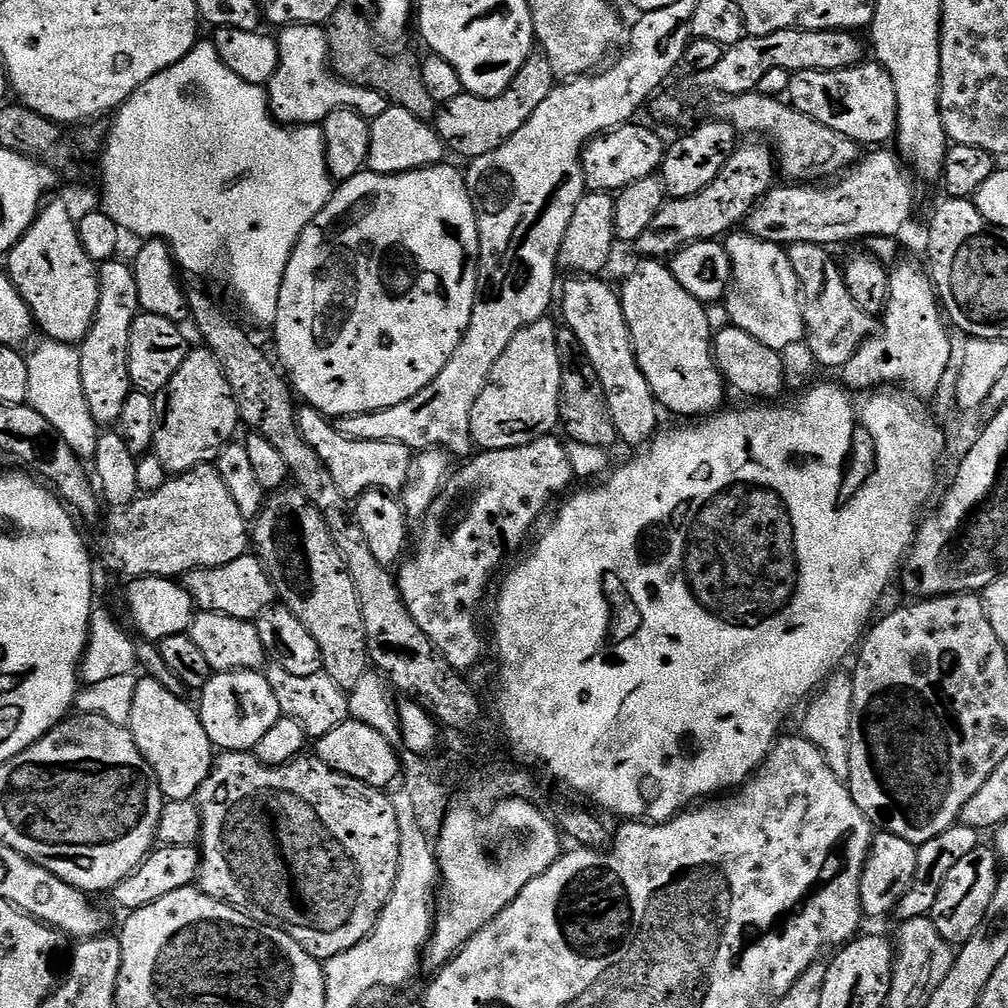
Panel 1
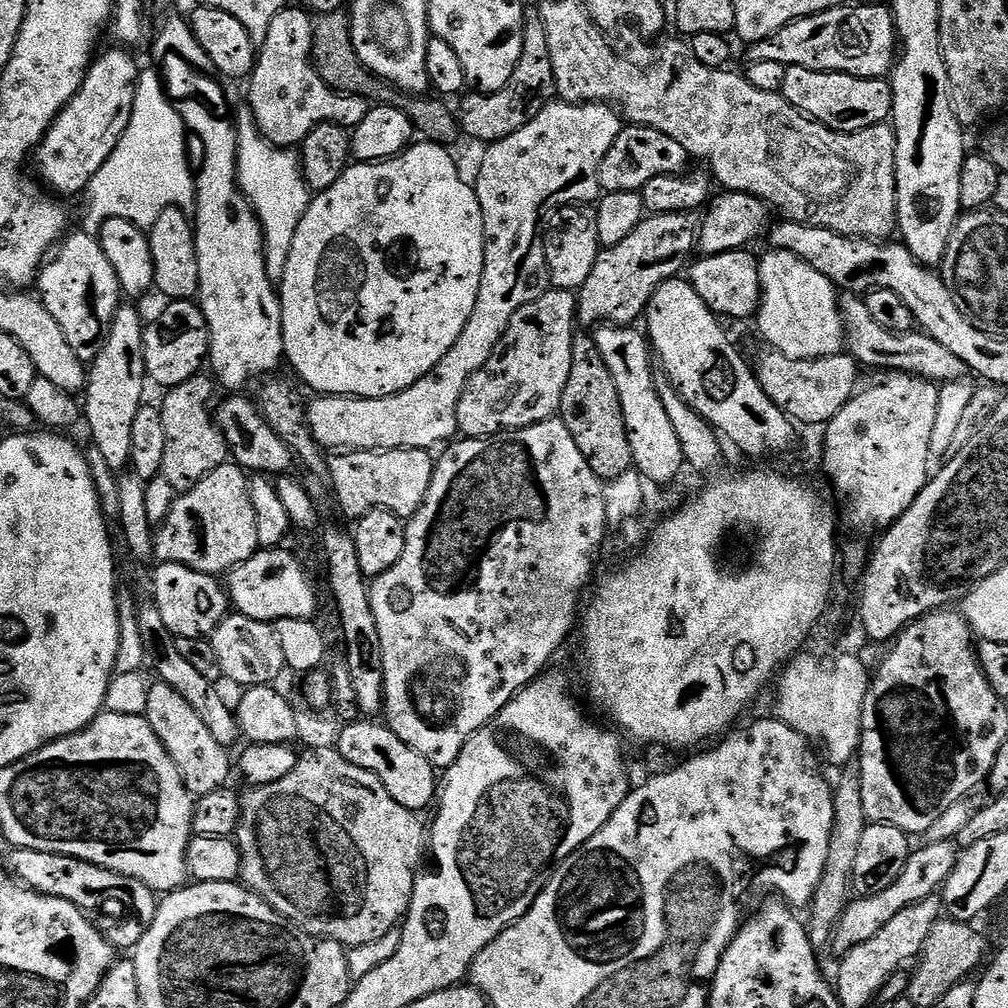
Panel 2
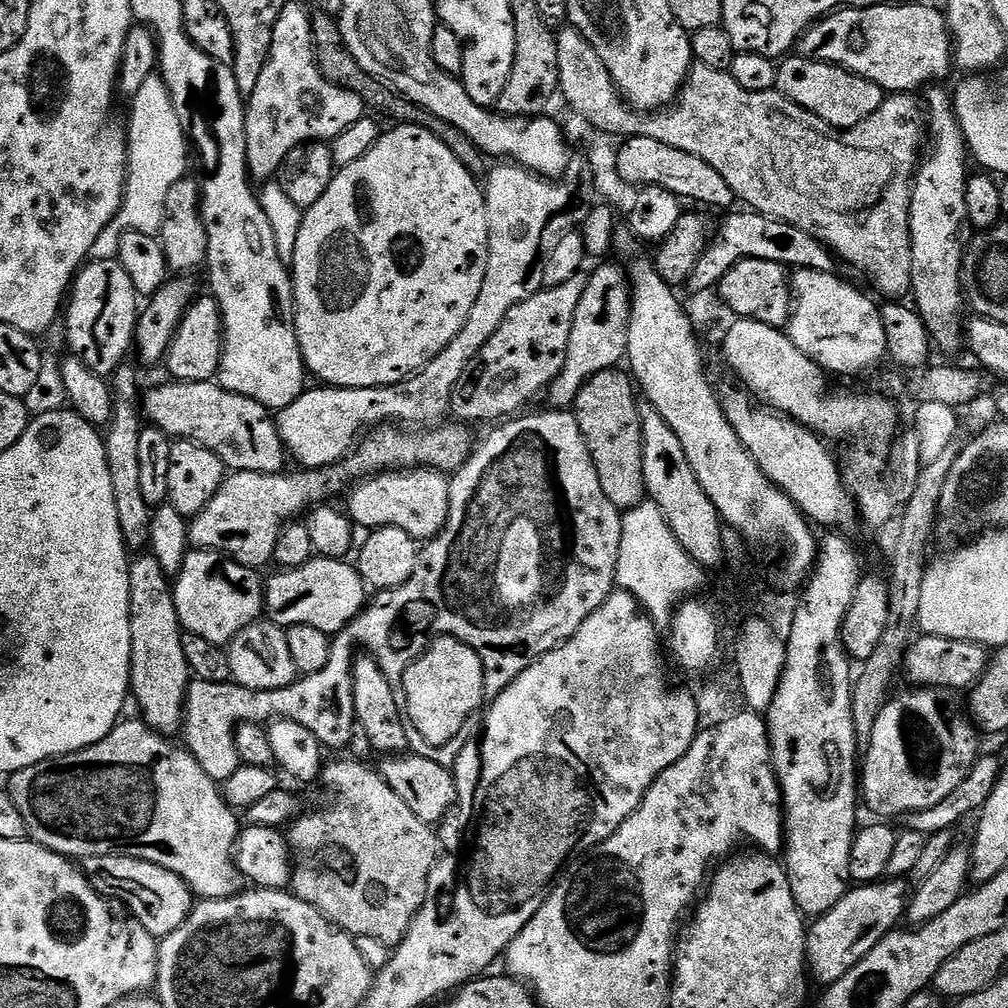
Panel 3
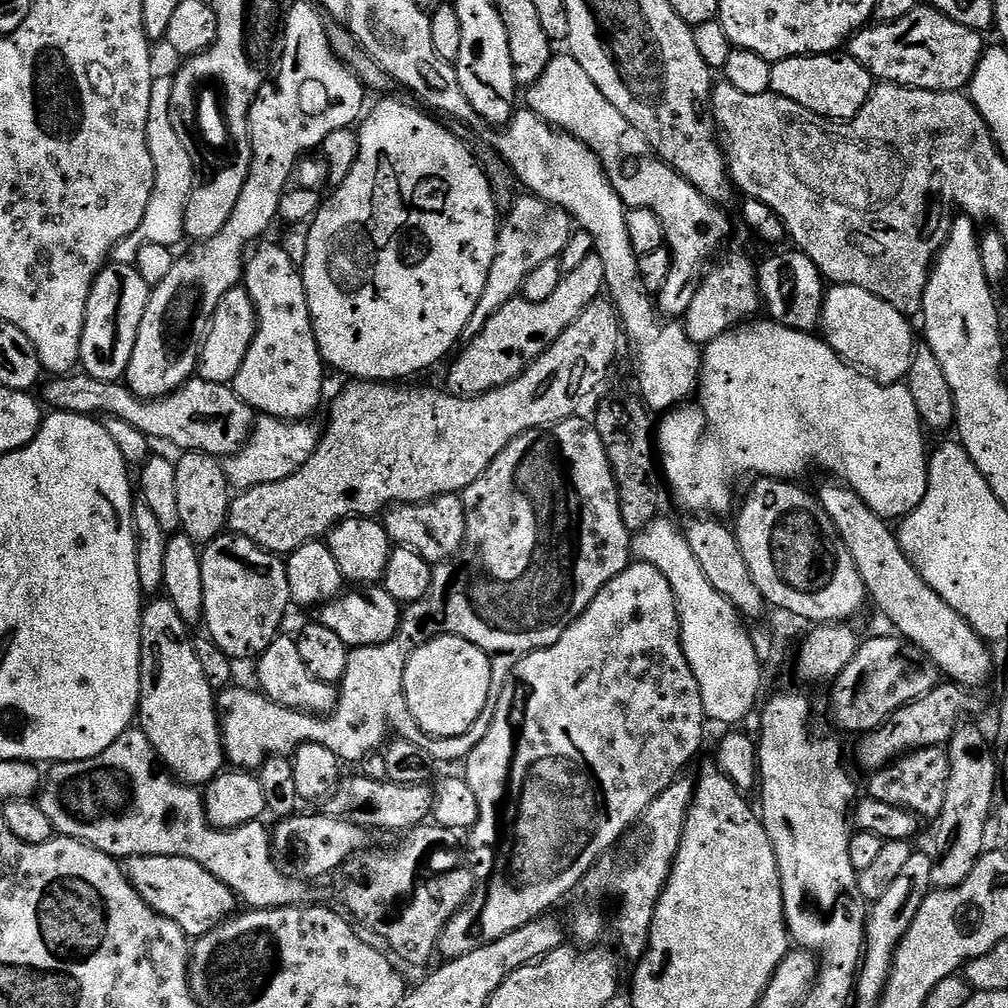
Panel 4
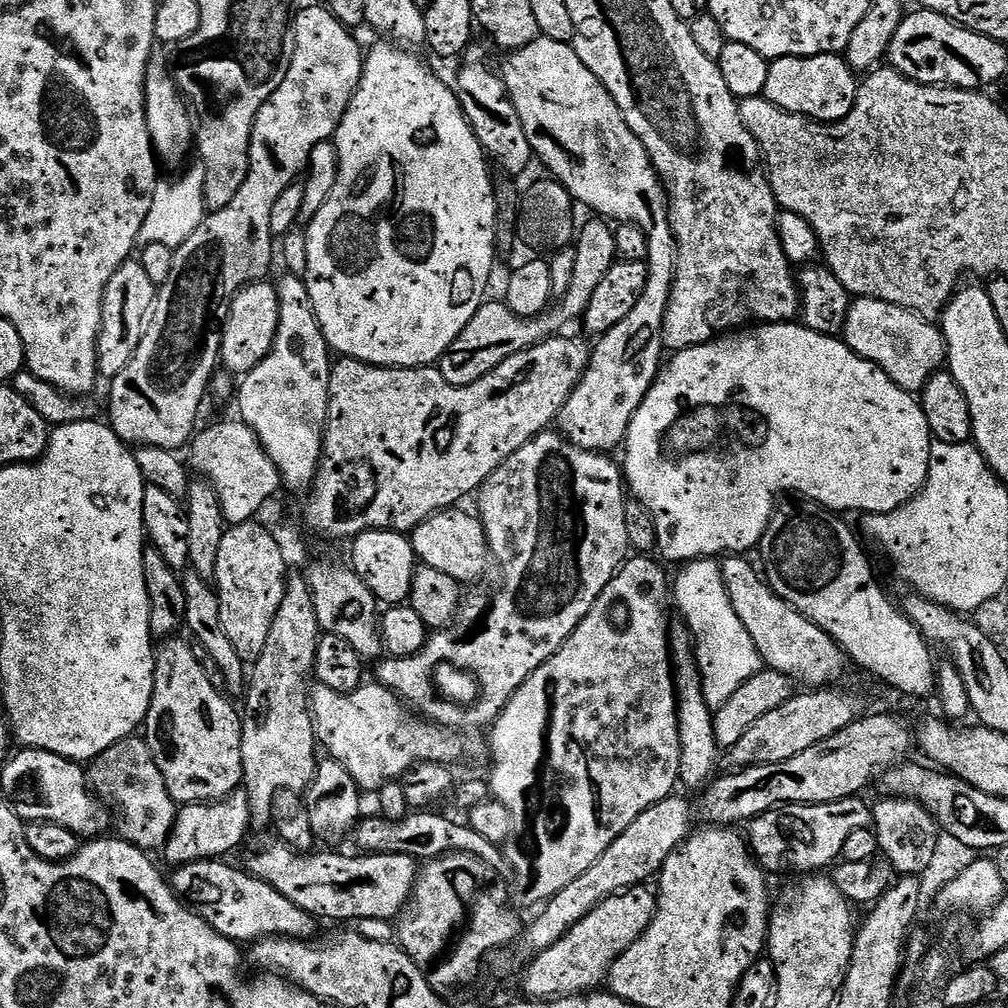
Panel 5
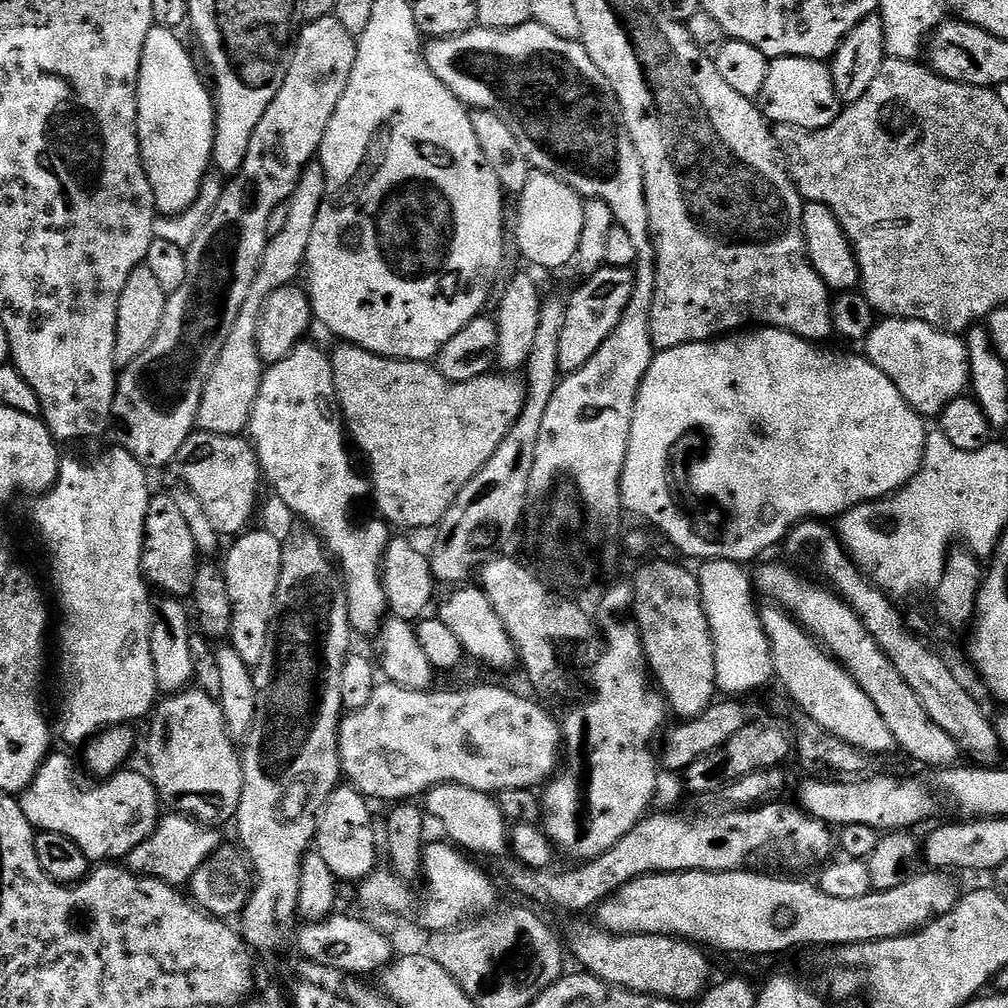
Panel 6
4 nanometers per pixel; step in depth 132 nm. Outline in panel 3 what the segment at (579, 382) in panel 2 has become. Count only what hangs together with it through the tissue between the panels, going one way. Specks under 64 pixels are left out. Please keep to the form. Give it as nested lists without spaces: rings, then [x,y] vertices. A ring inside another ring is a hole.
[[[609,370],[594,374],[594,378],[590,378],[586,386],[582,386],[574,405],[574,413],[588,443],[606,498],[616,508],[627,510],[637,508],[646,499],[642,466],[644,439],[640,417],[642,404],[638,399],[633,377],[627,371],[620,371]]]

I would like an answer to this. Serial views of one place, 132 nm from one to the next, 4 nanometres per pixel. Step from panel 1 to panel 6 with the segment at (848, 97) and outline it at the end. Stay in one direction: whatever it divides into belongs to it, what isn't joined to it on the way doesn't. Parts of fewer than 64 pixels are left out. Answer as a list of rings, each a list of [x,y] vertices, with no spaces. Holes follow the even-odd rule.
[[[783,56],[769,63],[766,82],[758,97],[758,107],[764,113],[764,119],[773,125],[802,126],[813,130],[830,126],[842,111],[834,90],[831,67],[822,60],[793,56]]]

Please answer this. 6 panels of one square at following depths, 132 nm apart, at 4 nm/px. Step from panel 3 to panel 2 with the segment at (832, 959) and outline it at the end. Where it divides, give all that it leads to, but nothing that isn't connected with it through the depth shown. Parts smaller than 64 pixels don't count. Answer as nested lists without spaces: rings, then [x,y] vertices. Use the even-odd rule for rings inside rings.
[[[947,840],[937,844],[925,843],[923,847],[917,847],[908,857],[906,870],[902,870],[898,882],[894,882],[890,890],[882,890],[873,896],[861,896],[849,903],[848,909],[840,915],[836,924],[836,932],[830,945],[831,951],[843,954],[869,938],[874,938],[874,934],[878,934],[878,930],[882,930],[882,926],[886,926],[890,918],[895,918],[901,910],[906,910],[906,906],[914,906],[914,902],[922,902],[922,898],[937,895],[943,889],[956,865],[957,845]]]

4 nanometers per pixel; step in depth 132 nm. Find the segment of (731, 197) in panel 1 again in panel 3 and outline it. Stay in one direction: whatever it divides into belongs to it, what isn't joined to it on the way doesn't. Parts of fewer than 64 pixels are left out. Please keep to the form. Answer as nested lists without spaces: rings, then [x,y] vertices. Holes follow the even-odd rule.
[[[609,262],[597,263],[597,268],[590,272],[588,285],[582,294],[582,302],[578,302],[578,310],[574,310],[574,326],[570,330],[570,346],[568,357],[564,363],[564,369],[554,378],[554,382],[546,390],[546,397],[553,409],[568,410],[573,407],[586,382],[594,378],[594,374],[606,372],[617,367],[619,360],[623,361],[628,355],[628,331],[630,330],[630,318],[632,317],[632,289],[627,271],[616,264]]]

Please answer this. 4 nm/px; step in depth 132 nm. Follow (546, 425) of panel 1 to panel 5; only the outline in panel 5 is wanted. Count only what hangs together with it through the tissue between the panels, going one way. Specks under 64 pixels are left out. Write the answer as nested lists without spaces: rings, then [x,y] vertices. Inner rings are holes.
[[[588,218],[584,225],[578,228],[578,243],[575,245],[577,266],[571,279],[570,288],[563,299],[540,316],[519,316],[510,310],[507,304],[485,302],[466,322],[466,330],[454,338],[454,342],[444,351],[438,361],[442,378],[454,386],[470,386],[478,382],[486,374],[490,374],[503,360],[527,348],[541,344],[543,340],[551,340],[561,331],[563,324],[571,320],[579,321],[584,315],[586,306],[590,306],[590,298],[594,298],[594,290],[602,283],[602,278],[610,274],[612,265],[617,263],[616,234],[613,225],[604,218]],[[580,240],[580,244],[579,244]],[[557,307],[557,308],[556,308]]]

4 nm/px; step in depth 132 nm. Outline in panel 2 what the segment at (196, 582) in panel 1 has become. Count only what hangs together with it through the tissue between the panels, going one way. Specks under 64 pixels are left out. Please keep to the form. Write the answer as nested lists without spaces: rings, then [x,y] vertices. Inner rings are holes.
[[[281,546],[279,548],[258,550],[249,560],[242,562],[238,567],[227,573],[226,591],[228,599],[231,607],[239,615],[269,622],[275,622],[282,618],[302,618],[303,620],[310,620],[317,615],[315,612],[318,600],[312,578],[307,570],[304,569],[303,562],[295,560],[286,549],[287,547]]]

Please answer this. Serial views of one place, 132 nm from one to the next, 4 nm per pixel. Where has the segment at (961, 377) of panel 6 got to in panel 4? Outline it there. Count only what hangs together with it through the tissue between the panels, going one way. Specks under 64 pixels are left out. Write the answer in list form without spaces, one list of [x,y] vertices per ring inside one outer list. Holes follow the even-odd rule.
[[[838,284],[825,291],[820,319],[822,338],[843,360],[879,384],[898,384],[907,377],[912,353],[918,347],[912,323],[909,317],[894,310],[890,302],[870,294],[870,290]]]

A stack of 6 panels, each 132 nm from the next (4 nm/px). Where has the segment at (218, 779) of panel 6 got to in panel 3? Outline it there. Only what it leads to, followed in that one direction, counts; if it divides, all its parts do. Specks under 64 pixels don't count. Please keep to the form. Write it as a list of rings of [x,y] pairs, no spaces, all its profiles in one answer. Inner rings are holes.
[[[140,554],[137,556],[140,557],[138,557],[137,560],[135,557],[130,564],[132,570],[132,686],[130,692],[138,702],[143,723],[147,724],[149,728],[159,732],[161,736],[172,738],[175,737],[175,732],[177,735],[177,733],[181,731],[184,723],[184,706],[188,699],[188,685],[191,684],[194,679],[194,673],[189,667],[186,650],[184,649],[185,637],[182,635],[178,610],[176,609],[176,603],[172,597],[173,585],[170,583],[169,573],[164,571],[164,568],[158,562],[158,558],[154,558],[150,554]]]

